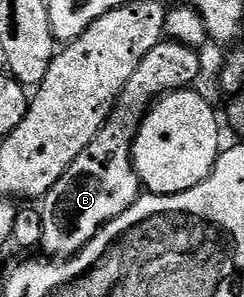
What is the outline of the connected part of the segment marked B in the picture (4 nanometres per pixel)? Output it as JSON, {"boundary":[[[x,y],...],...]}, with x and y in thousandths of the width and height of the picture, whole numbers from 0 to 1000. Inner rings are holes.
{"boundary":[[[664,135],[561,212],[561,239],[488,310],[471,370],[398,441],[398,468],[283,549],[266,589],[168,670],[172,848],[209,872],[303,865],[381,805],[406,768],[516,710],[578,657],[578,613],[537,532],[537,485],[619,357],[676,313],[783,300],[832,232],[820,168],[721,138]]]}

